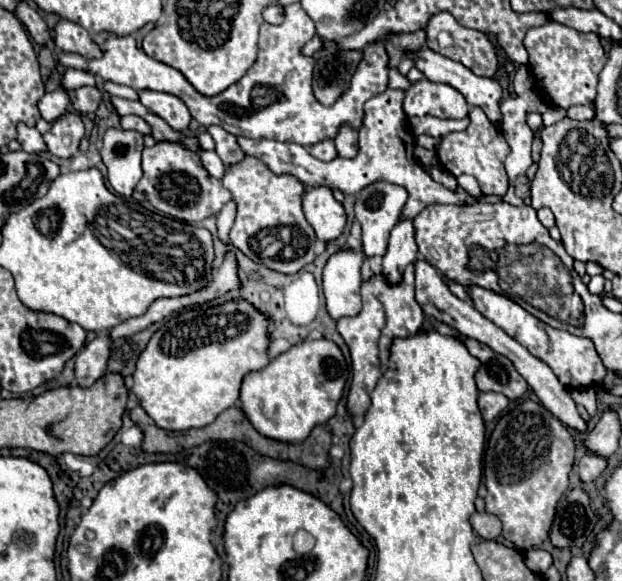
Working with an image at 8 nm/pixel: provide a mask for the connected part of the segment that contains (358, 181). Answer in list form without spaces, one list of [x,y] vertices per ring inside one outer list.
[[[386,89],[384,93],[372,97],[364,105],[364,123],[360,127],[360,139],[358,139],[358,155],[352,159],[336,157],[334,161],[320,161],[308,153],[306,147],[296,143],[280,143],[272,139],[248,139],[238,137],[238,145],[244,151],[244,155],[254,155],[260,161],[268,165],[268,169],[276,175],[292,175],[306,187],[320,187],[326,185],[332,191],[338,189],[344,195],[354,195],[362,191],[364,187],[376,183],[376,181],[388,181],[394,185],[402,185],[408,191],[408,201],[402,209],[400,219],[414,219],[424,207],[432,203],[476,203],[478,199],[470,197],[464,189],[458,189],[456,193],[446,189],[444,185],[432,181],[430,173],[418,165],[414,159],[414,133],[408,125],[408,117],[402,107],[404,91],[400,89]]]

